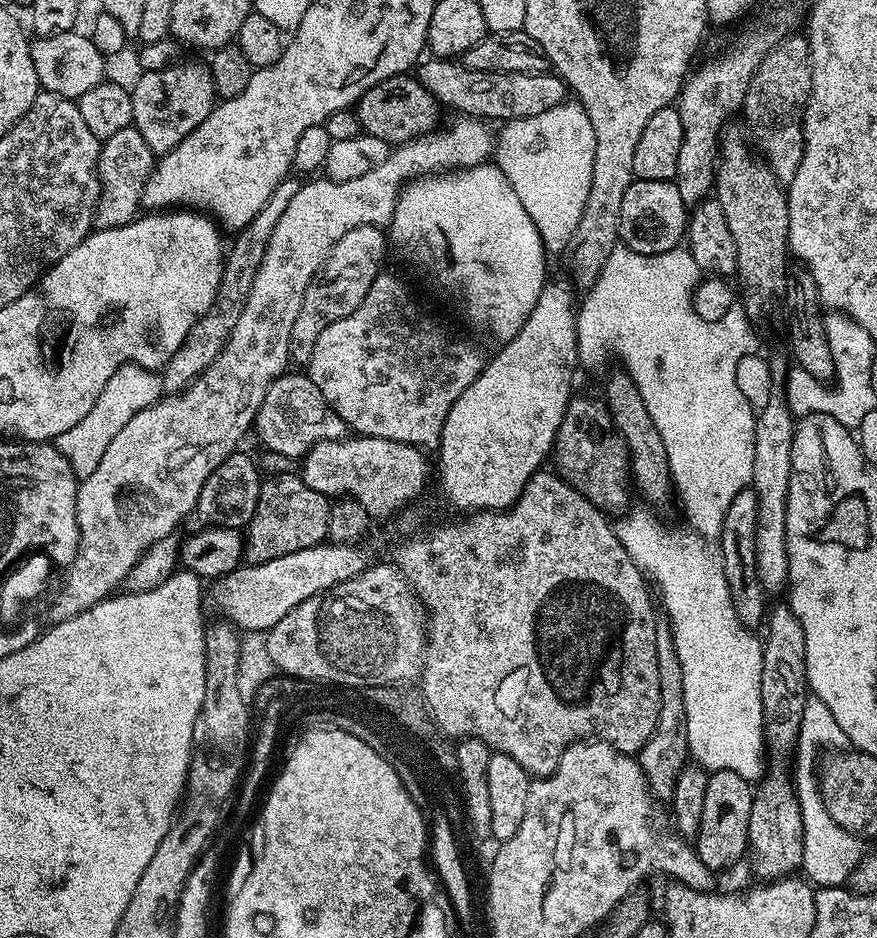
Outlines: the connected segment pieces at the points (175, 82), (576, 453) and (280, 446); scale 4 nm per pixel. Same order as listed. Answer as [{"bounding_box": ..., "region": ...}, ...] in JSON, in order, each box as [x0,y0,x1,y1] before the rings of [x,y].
[{"bounding_box":[131,59,218,157],"region":[[[181,59],[167,65],[164,69],[145,72],[136,85],[131,85],[132,127],[142,134],[146,146],[150,146],[153,157],[164,156],[186,134],[198,130],[202,122],[212,113],[218,103],[214,90],[211,67],[207,63],[199,64],[196,60]]]},{"bounding_box":[554,398,634,514],"region":[[[576,398],[569,403],[556,435],[554,460],[555,456],[555,467],[559,475],[597,508],[613,514],[612,512],[619,513],[629,507],[628,495],[634,492],[632,461],[629,459],[624,437],[614,430],[608,409],[602,406],[599,399]]]},{"bounding_box":[254,370,350,462],"region":[[[289,370],[266,390],[266,398],[262,398],[262,406],[256,415],[254,436],[277,456],[286,456],[289,461],[296,462],[305,456],[318,442],[327,440],[343,440],[350,429],[342,418],[322,398],[322,390],[314,386],[314,382],[303,371]]]}]

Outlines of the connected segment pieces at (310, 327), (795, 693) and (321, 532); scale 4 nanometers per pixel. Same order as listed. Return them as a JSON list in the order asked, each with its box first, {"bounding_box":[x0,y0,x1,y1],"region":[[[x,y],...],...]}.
[{"bounding_box":[290,224,386,365],"region":[[[375,224],[356,226],[354,230],[338,238],[338,242],[320,267],[320,271],[316,273],[316,279],[310,282],[304,295],[302,310],[298,310],[298,319],[294,321],[294,330],[290,334],[290,360],[293,365],[307,365],[310,354],[314,354],[314,342],[318,342],[318,334],[322,334],[322,330],[326,330],[330,322],[338,322],[338,318],[346,318],[346,314],[354,314],[354,310],[362,306],[362,298],[366,298],[366,290],[370,290],[370,282],[374,282],[374,278],[382,271],[380,263],[384,260],[384,240],[386,244],[385,229]]]},{"bounding_box":[748,603,810,882],"region":[[[773,603],[766,613],[766,627],[762,632],[762,706],[766,771],[755,785],[752,794],[748,827],[748,852],[750,857],[752,856],[752,872],[760,882],[783,880],[801,867],[804,833],[796,785],[790,775],[790,761],[796,750],[796,739],[800,736],[804,707],[810,699],[806,678],[806,634],[802,634],[802,622],[798,622],[789,604],[776,603]]]},{"bounding_box":[243,470,330,564],"region":[[[284,470],[265,479],[260,485],[258,506],[246,529],[246,547],[243,559],[250,564],[274,562],[282,554],[294,554],[294,550],[313,548],[329,539],[330,500],[318,490],[310,490],[299,474]]]}]

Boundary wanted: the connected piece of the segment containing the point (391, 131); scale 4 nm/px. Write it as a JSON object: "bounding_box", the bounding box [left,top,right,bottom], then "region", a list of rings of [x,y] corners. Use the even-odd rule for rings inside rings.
{"bounding_box":[354,74,442,146],"region":[[[412,74],[391,76],[378,86],[366,90],[354,105],[359,131],[361,133],[382,138],[389,146],[399,146],[415,136],[424,136],[437,127],[442,113],[442,105],[422,86]]]}

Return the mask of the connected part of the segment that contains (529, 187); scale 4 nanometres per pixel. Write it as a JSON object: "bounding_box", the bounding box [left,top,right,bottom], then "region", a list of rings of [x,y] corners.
{"bounding_box":[494,102,594,249],"region":[[[565,102],[537,116],[509,120],[501,128],[504,129],[498,132],[494,144],[495,163],[506,174],[510,186],[514,186],[514,194],[518,194],[522,206],[526,206],[526,214],[530,214],[534,226],[538,226],[545,249],[567,249],[573,243],[576,227],[582,218],[594,170],[594,126],[590,126],[586,110],[578,102]]]}

